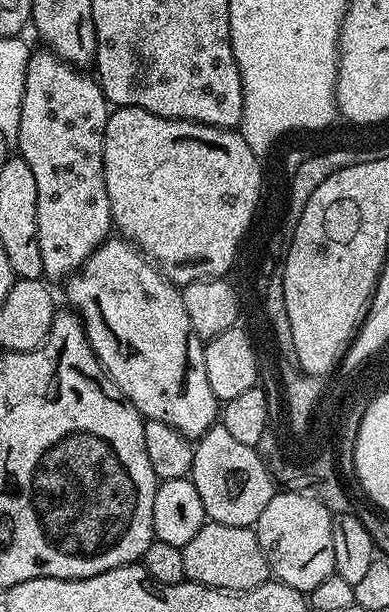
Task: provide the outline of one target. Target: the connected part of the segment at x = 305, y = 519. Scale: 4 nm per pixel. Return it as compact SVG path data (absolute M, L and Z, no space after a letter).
M279 490L264 505L264 513L254 522L253 531L260 541L260 549L270 566L271 576L277 582L288 585L292 589L309 593L324 581L324 577L334 574L334 562L336 561L336 549L332 549L332 525L334 515L320 501L313 499L304 492Z

